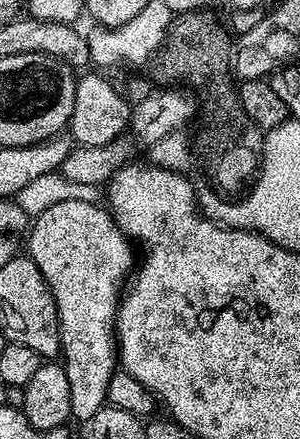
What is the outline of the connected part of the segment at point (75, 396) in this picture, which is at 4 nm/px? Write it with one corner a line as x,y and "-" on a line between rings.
62,200
57,202
57,206
49,206
49,210
34,217
25,248
31,260
37,262
37,270
41,270
57,306
59,333
63,343
61,363
69,374
71,415
76,421
90,422
99,413
99,409
104,407
109,378
117,371
115,317
119,315
121,293
133,268
132,241
119,229
115,217
106,207
80,200

